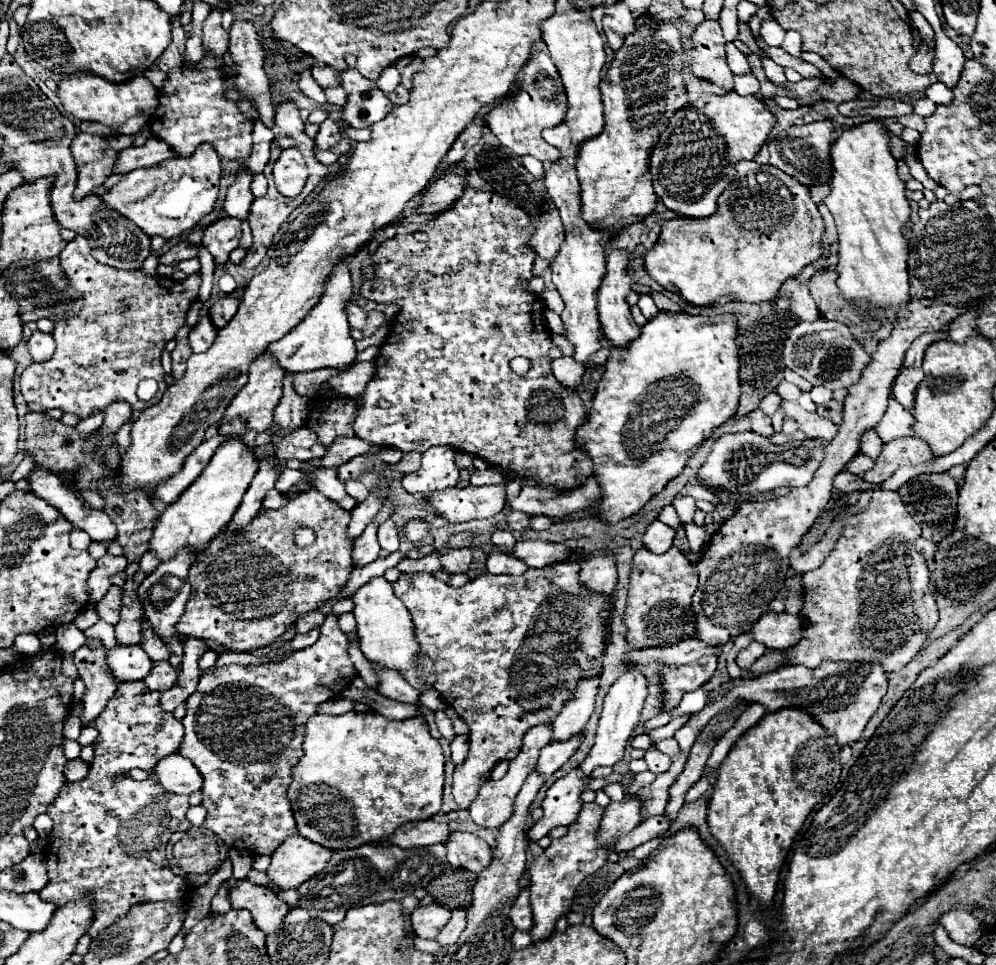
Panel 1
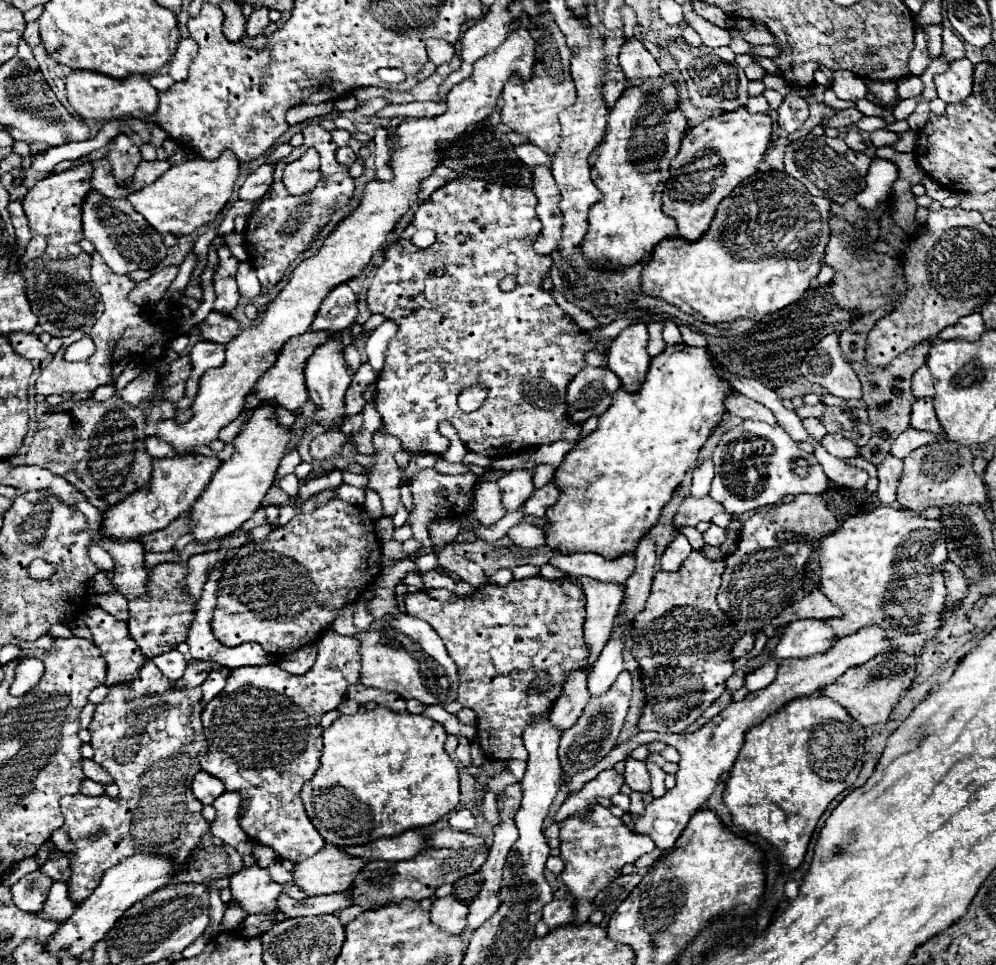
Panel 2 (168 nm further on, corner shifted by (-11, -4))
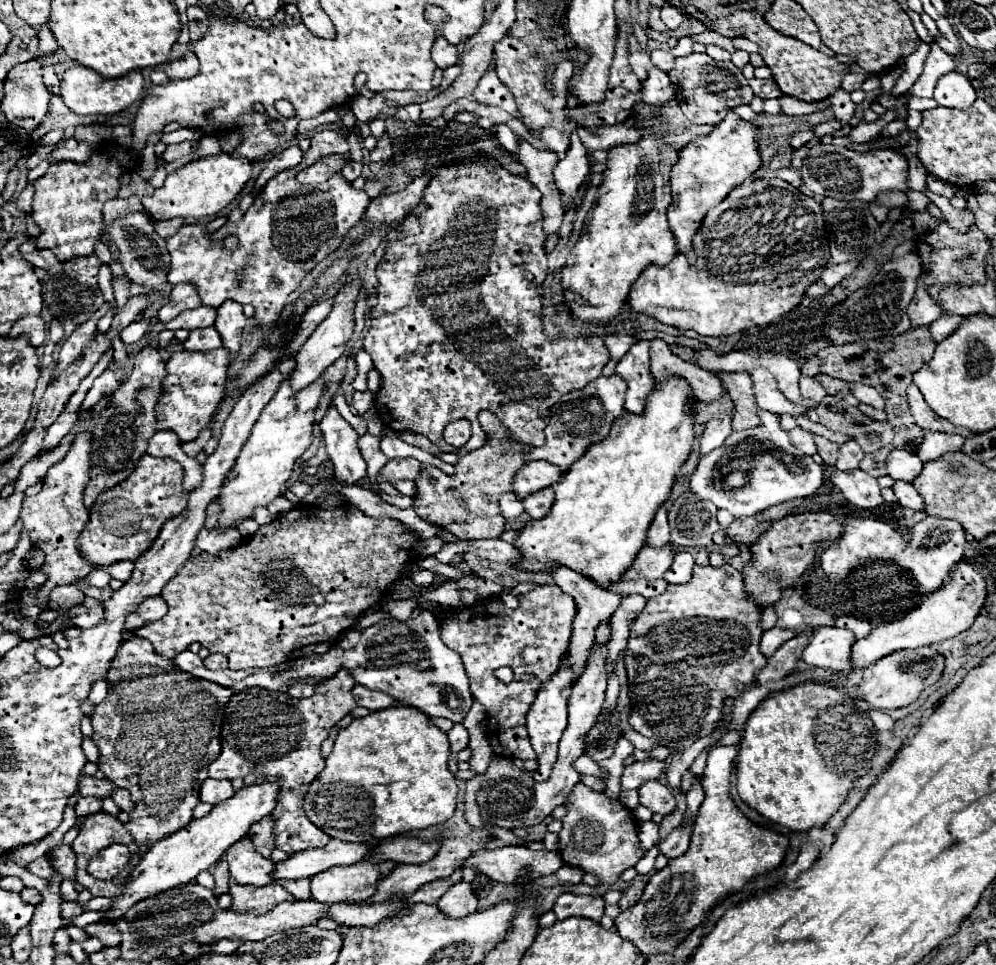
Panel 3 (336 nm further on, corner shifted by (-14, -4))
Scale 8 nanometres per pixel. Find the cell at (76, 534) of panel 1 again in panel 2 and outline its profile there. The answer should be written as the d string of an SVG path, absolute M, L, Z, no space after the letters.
M91 544L91 546L89 546L89 558L97 564L99 570L113 570L113 560L111 560L111 556L109 556L103 548L99 548L97 544Z

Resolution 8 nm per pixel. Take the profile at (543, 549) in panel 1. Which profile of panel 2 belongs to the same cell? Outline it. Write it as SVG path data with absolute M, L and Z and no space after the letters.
M575 552L575 554L559 554L549 560L561 572L569 576L589 576L601 582L617 582L625 584L627 576L635 570L635 556L623 554L613 560L605 560L595 552Z

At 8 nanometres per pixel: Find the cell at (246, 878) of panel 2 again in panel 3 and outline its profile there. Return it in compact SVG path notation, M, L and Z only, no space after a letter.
M242 838L226 850L226 860L230 866L230 876L238 884L266 886L270 884L270 868L274 868L272 860L264 858L256 852L250 838Z

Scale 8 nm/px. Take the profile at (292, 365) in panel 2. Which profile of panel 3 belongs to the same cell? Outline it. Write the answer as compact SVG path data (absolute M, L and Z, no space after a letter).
M354 278L352 282L344 284L340 288L340 292L334 296L334 306L330 310L330 314L326 316L326 320L322 320L322 324L318 324L318 328L312 332L312 336L306 340L306 344L294 354L296 358L296 368L290 374L290 382L294 386L294 390L302 390L306 386L310 386L314 380L320 378L320 374L342 356L346 342L350 340L352 332L354 332L354 306L356 306L356 298L358 292L362 288L362 280Z

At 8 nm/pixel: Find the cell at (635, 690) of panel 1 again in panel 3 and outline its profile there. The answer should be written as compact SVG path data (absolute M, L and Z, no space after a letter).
M650 780L650 782L642 784L638 790L640 790L640 804L650 808L654 814L668 816L676 810L674 794L664 784Z

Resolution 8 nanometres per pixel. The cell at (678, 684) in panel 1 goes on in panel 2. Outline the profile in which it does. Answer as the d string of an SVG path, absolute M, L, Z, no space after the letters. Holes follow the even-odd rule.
M697 550L689 554L677 572L655 572L647 606L639 618L633 620L631 628L633 656L639 660L643 670L647 696L647 706L639 720L640 731L680 734L725 691L725 683L688 694L687 688L683 688L683 684L695 684L695 688L703 688L707 680L723 680L723 676L733 674L733 660L727 656L727 648L731 648L731 644L735 644L743 632L735 630L735 626L727 622L727 616L717 606L715 594L721 584L721 574L723 560L707 560ZM675 692L686 695L673 698ZM655 702L659 704L659 710L669 710L667 714L683 717L670 721L659 719L659 710L653 710Z

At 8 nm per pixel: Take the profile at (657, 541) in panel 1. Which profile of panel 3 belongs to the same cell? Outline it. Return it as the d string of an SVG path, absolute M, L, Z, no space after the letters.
M678 552L674 558L674 564L664 574L664 578L670 584L686 584L692 578L692 568L694 568L692 554L690 552Z

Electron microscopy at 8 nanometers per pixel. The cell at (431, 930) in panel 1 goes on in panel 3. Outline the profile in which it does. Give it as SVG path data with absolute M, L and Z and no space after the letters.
M458 882L440 898L438 908L452 918L464 918L478 908L478 898L468 882Z

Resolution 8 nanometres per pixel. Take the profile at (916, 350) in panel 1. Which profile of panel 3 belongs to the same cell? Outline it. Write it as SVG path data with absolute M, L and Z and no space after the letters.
M914 384L908 388L908 404L910 404L910 412L916 420L916 424L924 430L934 430L934 432L946 432L946 434L960 434L964 438L974 438L978 436L976 432L970 432L966 428L958 428L942 418L938 418L938 414L926 404L924 396L918 392L918 388L914 388Z

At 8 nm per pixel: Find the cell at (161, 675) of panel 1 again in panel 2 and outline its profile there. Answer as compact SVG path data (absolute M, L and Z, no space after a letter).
M193 660L187 664L185 674L175 680L175 690L191 690L195 686L199 686L209 674L209 662L201 662L201 660Z

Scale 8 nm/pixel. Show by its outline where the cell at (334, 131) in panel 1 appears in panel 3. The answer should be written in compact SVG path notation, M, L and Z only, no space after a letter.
M350 162L350 164L346 164L346 168L342 168L342 176L348 180L348 182L354 182L358 176L360 176L360 172L362 172L362 164L360 162Z

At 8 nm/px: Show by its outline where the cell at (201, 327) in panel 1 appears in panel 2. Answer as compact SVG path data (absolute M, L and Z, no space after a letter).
M201 340L193 346L193 350L189 352L191 356L191 364L193 364L193 372L187 378L187 394L183 400L179 400L177 412L187 412L187 404L191 404L191 396L195 396L195 388L199 382L199 376L207 370L213 368L217 364L223 364L223 356L225 356L225 344L217 344L217 342L209 342L209 340Z

